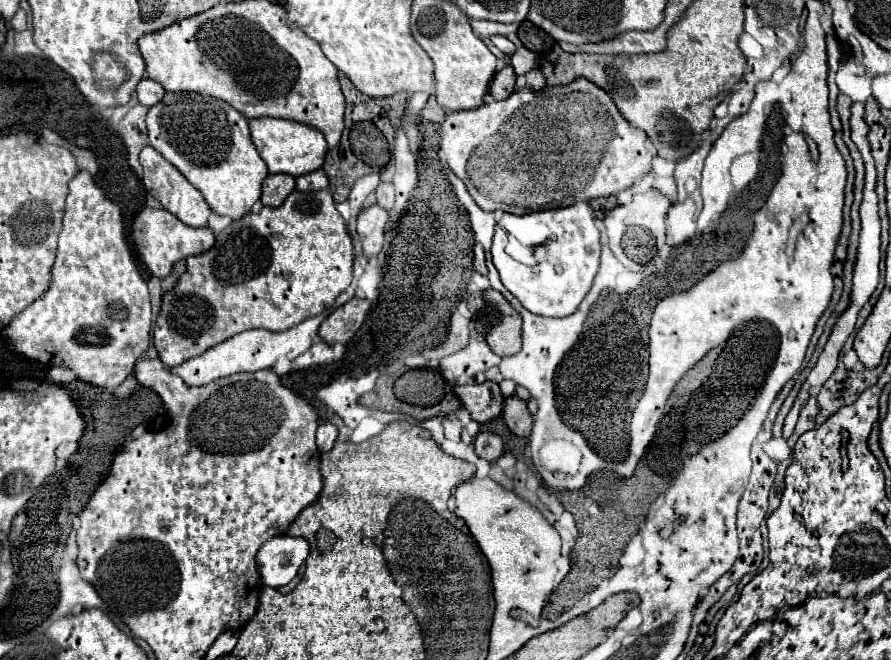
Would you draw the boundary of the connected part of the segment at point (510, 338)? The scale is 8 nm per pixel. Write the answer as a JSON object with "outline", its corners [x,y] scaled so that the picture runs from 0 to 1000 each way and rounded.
{"outline":[[[558,439],[526,445],[524,467],[533,500],[558,539],[576,539],[585,530],[585,479]]]}

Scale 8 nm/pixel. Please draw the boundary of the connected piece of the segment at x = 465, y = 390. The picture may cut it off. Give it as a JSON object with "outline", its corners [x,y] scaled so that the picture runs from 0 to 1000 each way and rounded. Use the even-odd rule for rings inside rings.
{"outline":[[[547,576],[542,582],[533,579],[524,585],[513,585],[511,594],[520,615],[529,624],[529,633],[538,642],[553,636],[565,621],[565,597],[560,591],[560,582],[556,579]]]}

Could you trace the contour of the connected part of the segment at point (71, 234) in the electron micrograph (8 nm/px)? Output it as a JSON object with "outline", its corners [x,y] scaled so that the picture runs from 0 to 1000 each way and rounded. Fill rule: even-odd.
{"outline":[[[89,258],[77,276],[71,345],[64,391],[57,403],[55,436],[1,500],[6,524],[48,555],[73,555],[98,582],[127,594],[149,564],[152,548],[168,521],[171,471],[165,427],[154,406],[149,376],[140,361],[136,318],[109,282],[98,258]]]}

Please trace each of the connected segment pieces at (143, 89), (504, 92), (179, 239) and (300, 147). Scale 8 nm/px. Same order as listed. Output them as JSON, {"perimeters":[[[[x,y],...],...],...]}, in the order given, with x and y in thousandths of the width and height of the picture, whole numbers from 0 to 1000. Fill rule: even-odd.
{"perimeters":[[[[160,118],[154,127],[154,152],[156,152],[156,158],[160,158],[165,164],[174,161],[183,148],[183,142],[185,142],[183,130],[178,130],[176,124],[169,124],[167,118]]],[[[565,100],[562,109],[556,109],[549,142],[556,152],[567,152],[576,139],[576,130],[578,130],[578,109],[574,100]]],[[[174,315],[158,318],[158,324],[152,330],[147,361],[149,361],[149,370],[154,373],[154,382],[156,382],[158,394],[169,409],[169,415],[181,421],[181,424],[192,412],[192,403],[199,394],[208,394],[214,385],[232,382],[241,370],[241,355],[235,342],[212,345],[201,330],[196,330],[192,321],[174,318]]],[[[284,179],[279,182],[279,191],[282,191],[284,215],[304,264],[320,261],[327,267],[338,267],[338,264],[358,258],[363,252],[363,242],[369,224],[367,224],[365,206],[356,194],[336,188],[329,182],[313,182],[313,179]]]]}

